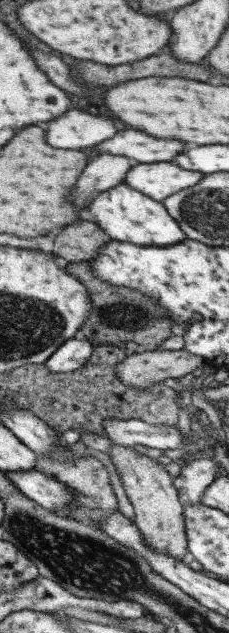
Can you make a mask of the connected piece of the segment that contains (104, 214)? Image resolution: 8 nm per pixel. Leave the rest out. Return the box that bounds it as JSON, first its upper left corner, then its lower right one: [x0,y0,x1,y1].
[87,185,187,247]

